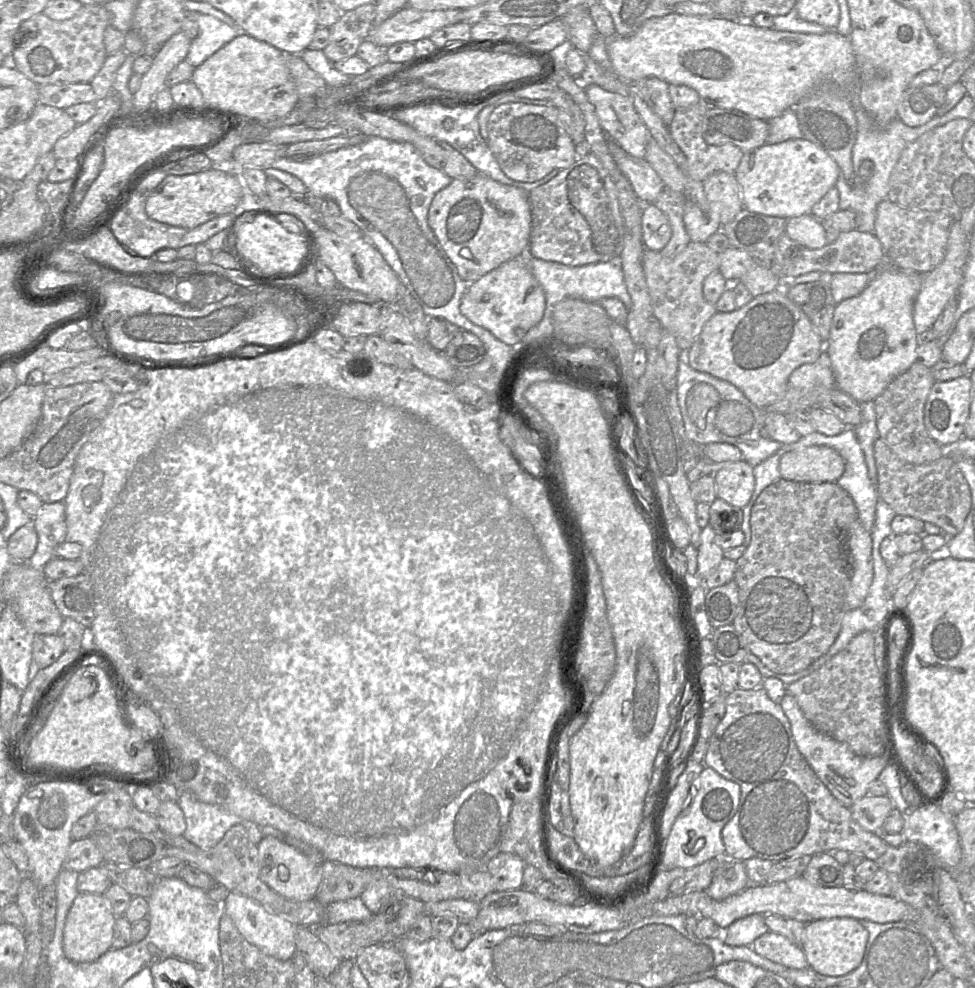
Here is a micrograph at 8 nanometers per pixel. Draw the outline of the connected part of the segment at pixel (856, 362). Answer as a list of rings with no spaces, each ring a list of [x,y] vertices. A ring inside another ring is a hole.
[[[898,268],[878,270],[857,296],[835,305],[830,334],[824,345],[836,387],[858,403],[874,401],[888,384],[916,361],[913,305],[922,274]]]

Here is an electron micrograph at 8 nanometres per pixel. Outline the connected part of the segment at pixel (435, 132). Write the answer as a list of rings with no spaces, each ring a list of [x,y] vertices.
[[[506,94],[503,96],[494,97],[484,103],[471,107],[447,108],[440,105],[412,107],[398,111],[391,117],[414,128],[416,131],[420,132],[425,136],[449,144],[462,156],[464,156],[478,170],[480,174],[483,174],[499,183],[515,186],[529,192],[550,181],[560,172],[560,170],[554,169],[548,175],[535,182],[518,182],[509,178],[502,171],[497,160],[495,159],[489,147],[487,146],[486,141],[481,136],[478,124],[478,115],[487,106],[492,105],[492,107],[494,107],[500,102],[520,102],[520,98],[523,97],[519,97],[514,94]]]

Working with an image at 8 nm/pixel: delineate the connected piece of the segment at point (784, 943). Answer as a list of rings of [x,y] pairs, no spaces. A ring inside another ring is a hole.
[[[766,932],[751,947],[759,955],[789,968],[804,969],[809,966],[802,947],[776,932]]]

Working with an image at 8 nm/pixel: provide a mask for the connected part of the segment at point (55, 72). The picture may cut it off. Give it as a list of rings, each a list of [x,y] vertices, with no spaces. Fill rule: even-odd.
[[[103,4],[83,5],[70,19],[52,20],[42,13],[24,21],[20,38],[9,58],[10,63],[37,85],[90,83],[107,57],[104,31],[111,25],[111,15]]]

